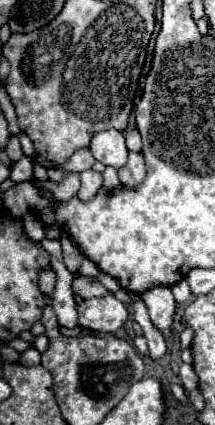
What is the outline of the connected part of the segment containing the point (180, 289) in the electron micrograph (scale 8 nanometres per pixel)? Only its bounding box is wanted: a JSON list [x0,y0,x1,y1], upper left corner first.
[171,281,193,303]

